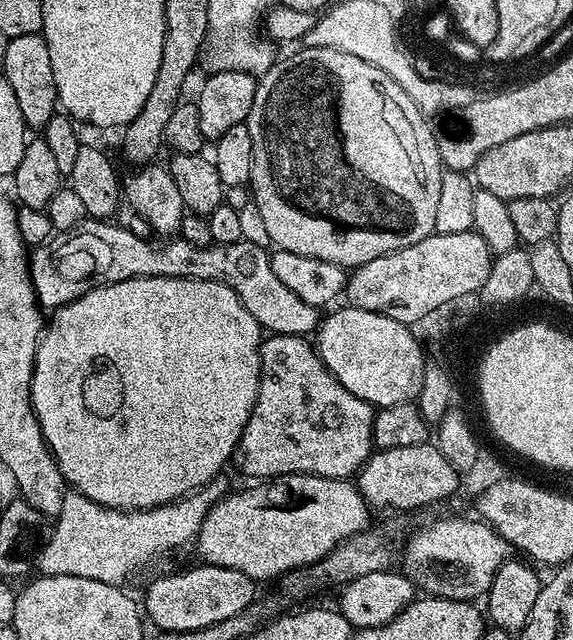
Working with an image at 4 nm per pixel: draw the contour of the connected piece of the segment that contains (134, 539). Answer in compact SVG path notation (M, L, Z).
M216 474L207 487L189 494L187 499L144 511L110 509L76 491L65 491L62 508L54 520L54 532L36 560L37 571L43 577L81 576L123 585L132 574L195 541L210 508L231 491L232 484L226 475Z

